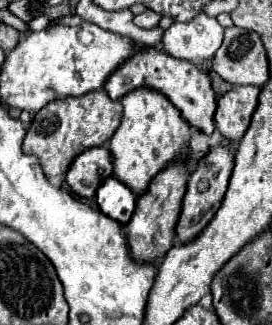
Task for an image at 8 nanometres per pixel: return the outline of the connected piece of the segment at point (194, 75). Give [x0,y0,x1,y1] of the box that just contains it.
[104,46,216,132]

